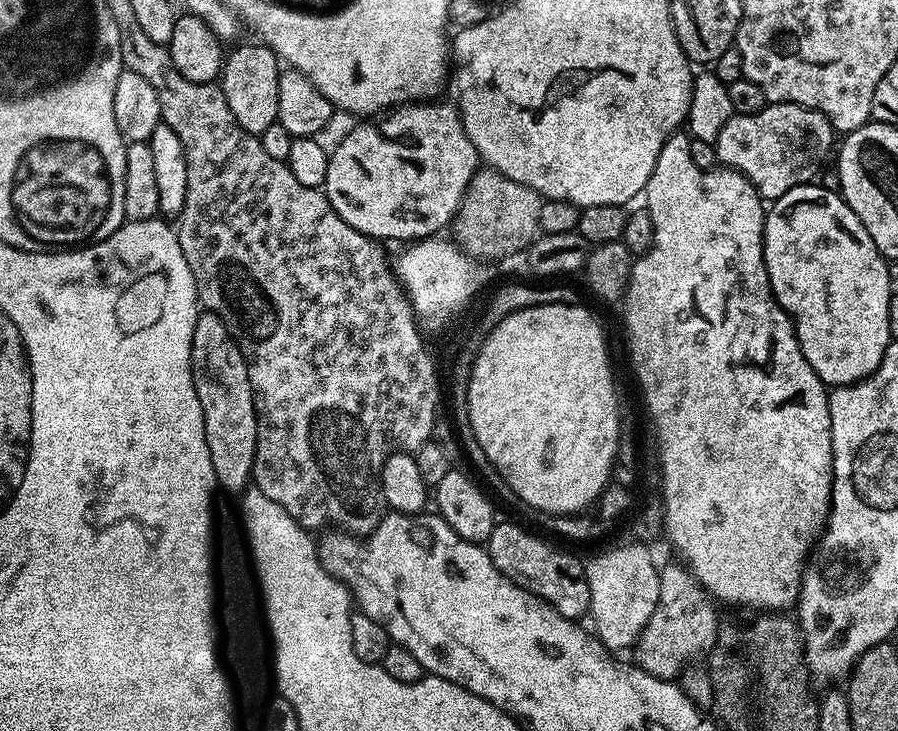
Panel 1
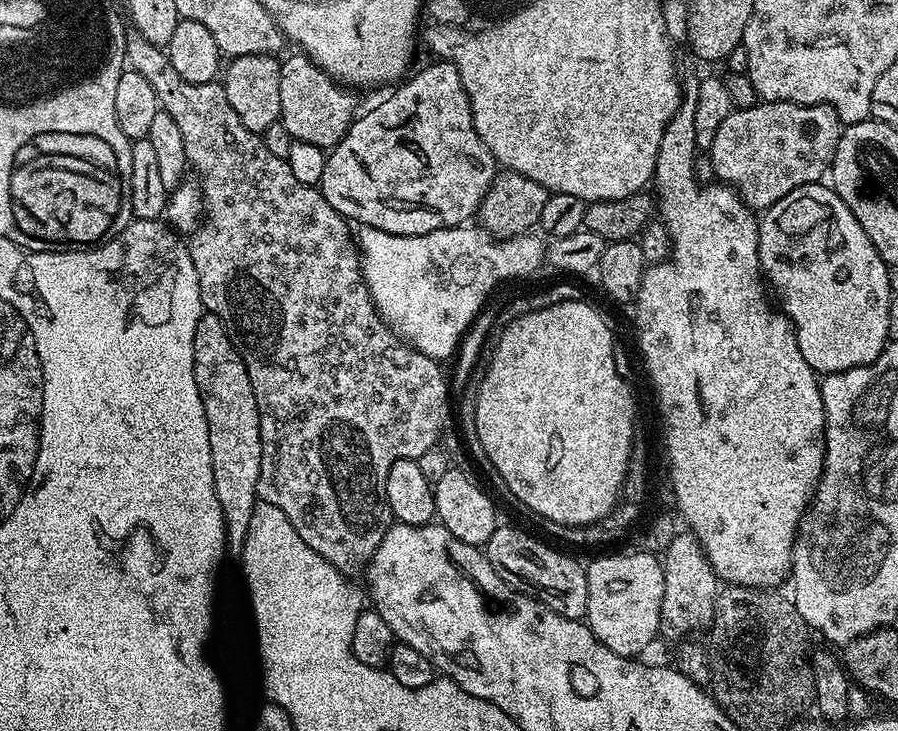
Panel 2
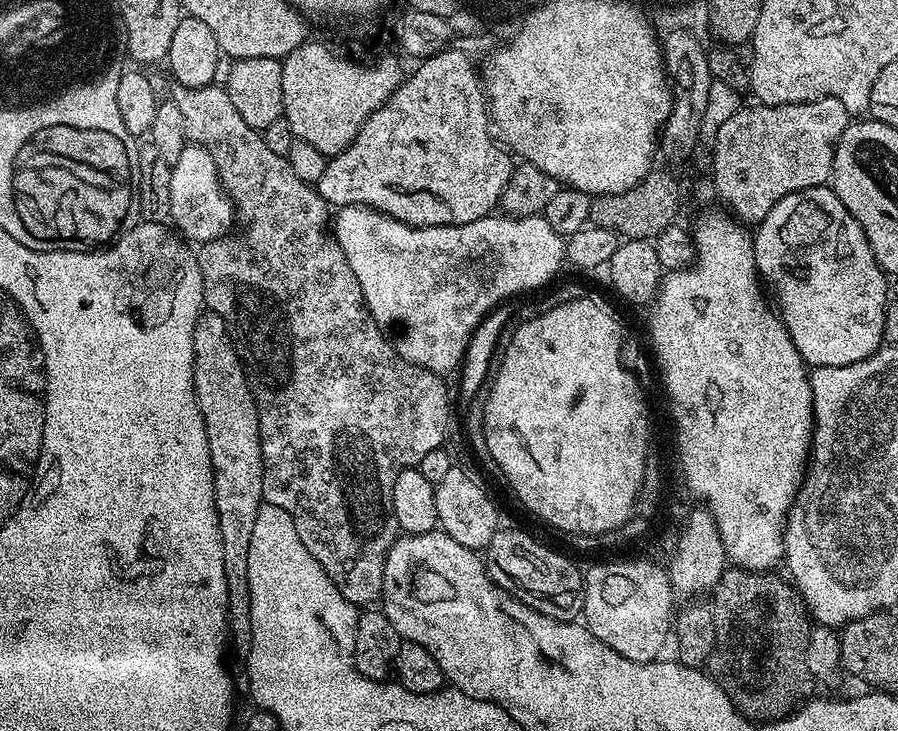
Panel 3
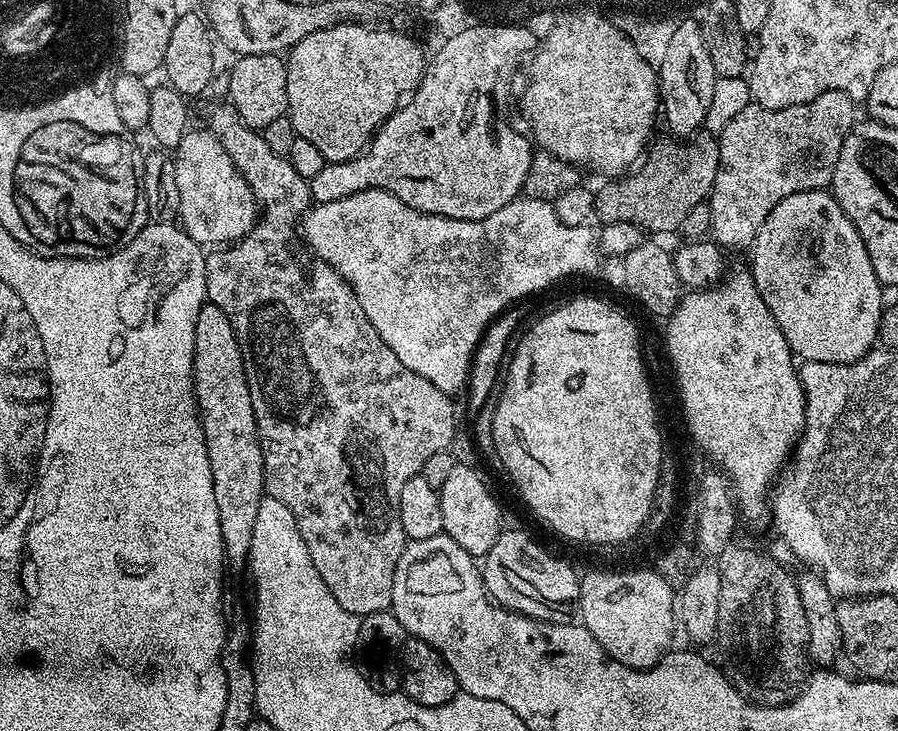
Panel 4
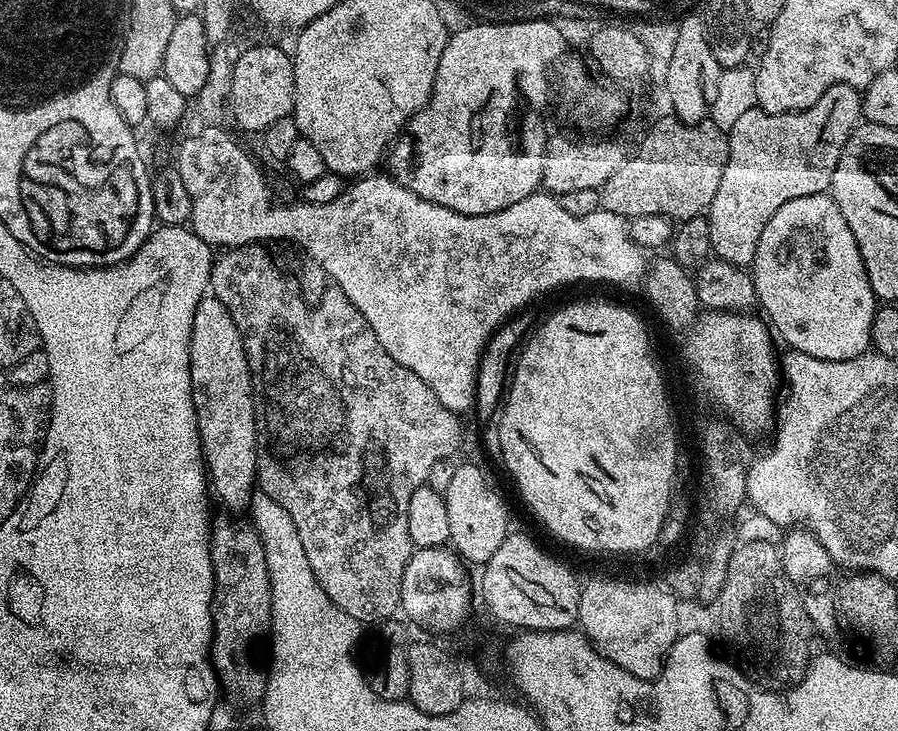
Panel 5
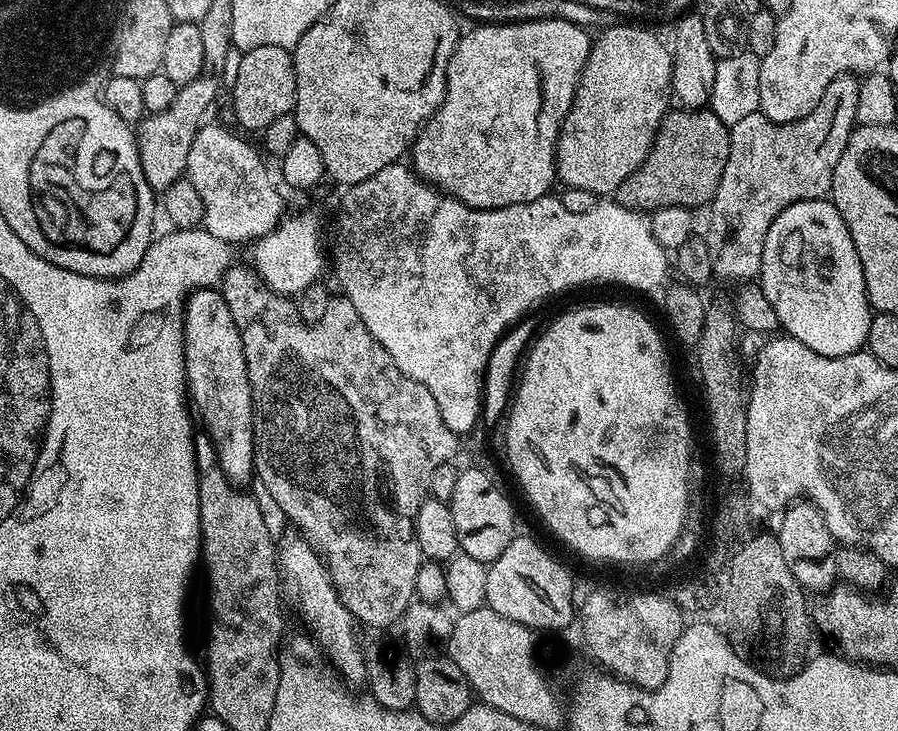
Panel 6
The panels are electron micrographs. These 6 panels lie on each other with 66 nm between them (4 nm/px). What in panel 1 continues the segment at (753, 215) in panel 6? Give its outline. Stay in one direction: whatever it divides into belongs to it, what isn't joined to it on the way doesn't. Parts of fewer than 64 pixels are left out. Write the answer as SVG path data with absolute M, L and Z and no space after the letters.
M768 102L762 110L758 110L758 114L742 114L741 116L734 114L728 119L726 126L722 126L716 139L716 159L723 167L733 168L735 172L744 175L752 183L760 199L771 202L782 198L786 190L794 190L794 186L799 184L811 184L817 179L816 175L819 174L824 159L828 155L829 157L833 155L832 136L834 137L832 123L818 110L801 104Z

